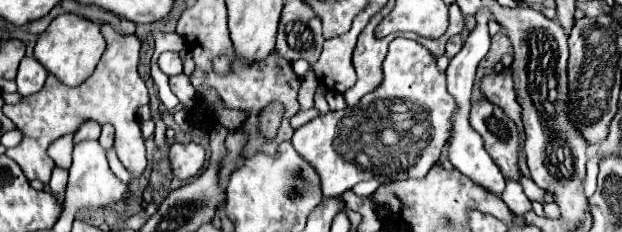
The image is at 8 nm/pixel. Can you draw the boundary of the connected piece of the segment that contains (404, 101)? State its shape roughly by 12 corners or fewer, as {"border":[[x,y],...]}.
{"border":[[394,38],[384,82],[292,144],[336,198],[428,174],[456,102],[436,58]]}

